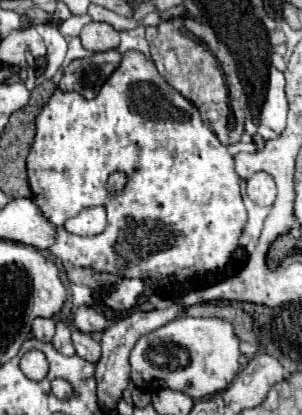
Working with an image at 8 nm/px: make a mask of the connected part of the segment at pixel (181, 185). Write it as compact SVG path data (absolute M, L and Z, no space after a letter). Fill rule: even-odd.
M136 51L124 53L120 67L102 85L96 99L86 101L80 93L60 89L52 93L36 115L36 137L26 167L30 199L56 227L56 239L50 253L76 267L90 267L128 279L204 275L230 261L248 221L232 155L218 141L208 123L202 121L200 111L160 77L152 61ZM116 171L124 173L128 181L122 191L110 193L106 183ZM98 205L108 213L108 225L100 235L82 237L64 229L66 219Z

